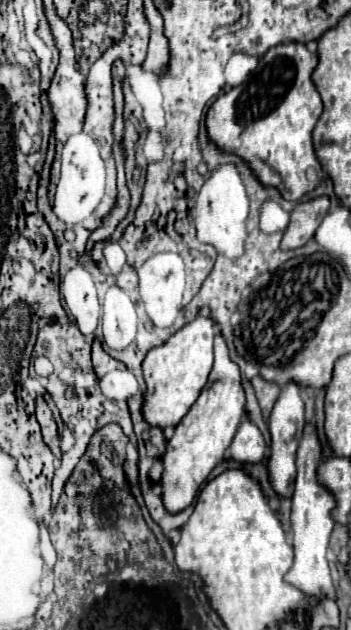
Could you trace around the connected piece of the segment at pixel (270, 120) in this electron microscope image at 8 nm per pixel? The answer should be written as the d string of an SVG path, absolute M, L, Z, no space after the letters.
M278 44L260 56L256 70L240 86L218 96L206 114L210 142L240 156L256 180L276 188L284 200L300 200L324 176L312 146L312 130L322 114L322 98L310 78L316 64L318 56L304 44Z

